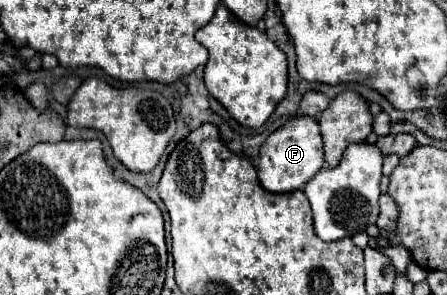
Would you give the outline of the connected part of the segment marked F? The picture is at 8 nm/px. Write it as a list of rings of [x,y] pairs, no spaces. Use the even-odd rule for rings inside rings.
[[[295,116],[289,122],[285,122],[281,128],[277,128],[261,146],[259,152],[259,164],[257,164],[257,178],[261,186],[269,192],[293,192],[303,190],[303,184],[307,184],[321,168],[323,168],[323,140],[319,132],[319,124],[315,118],[309,116]]]

